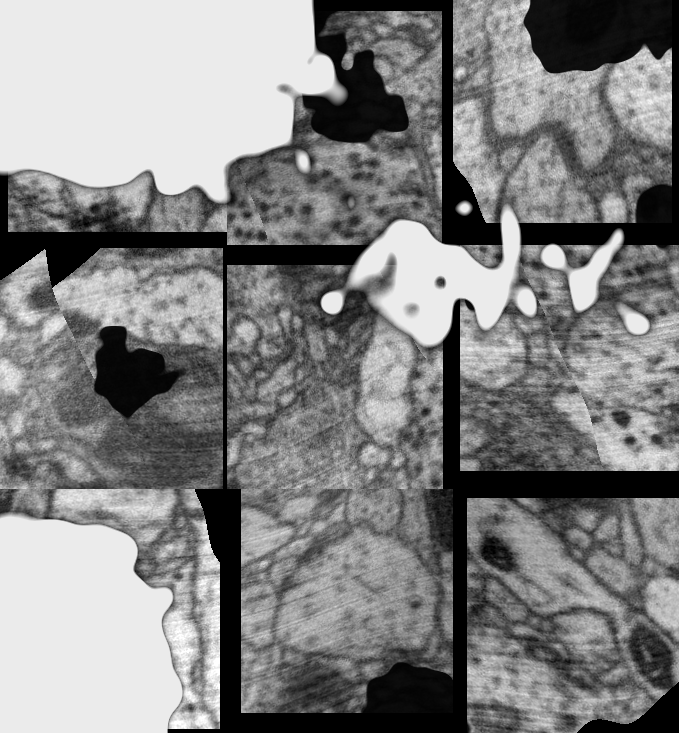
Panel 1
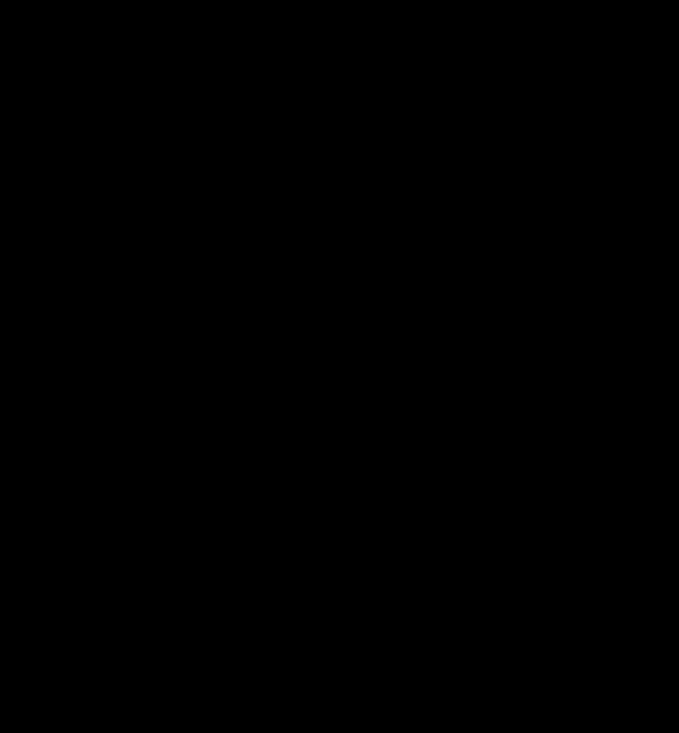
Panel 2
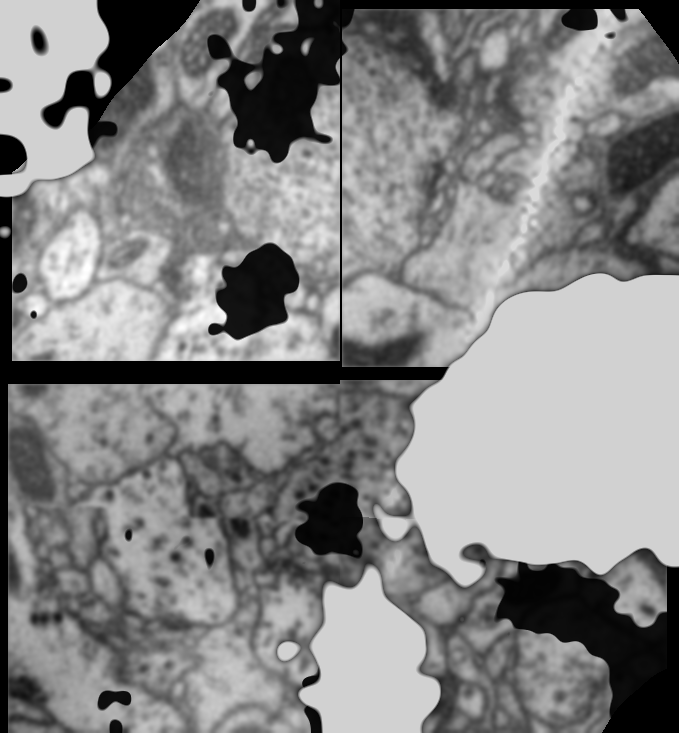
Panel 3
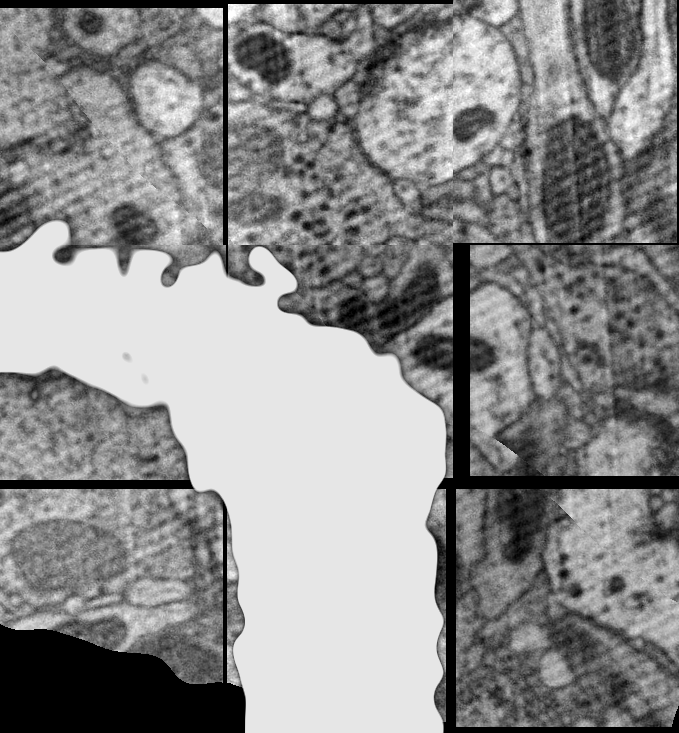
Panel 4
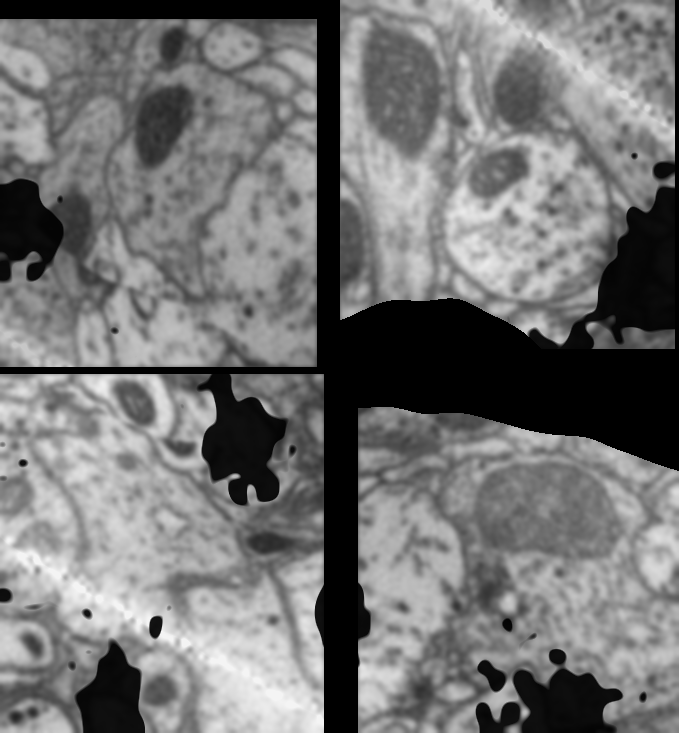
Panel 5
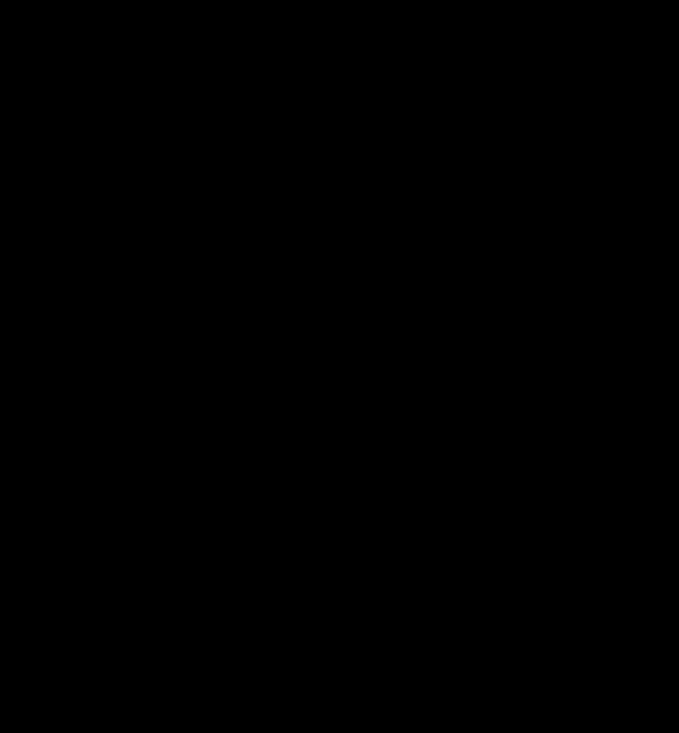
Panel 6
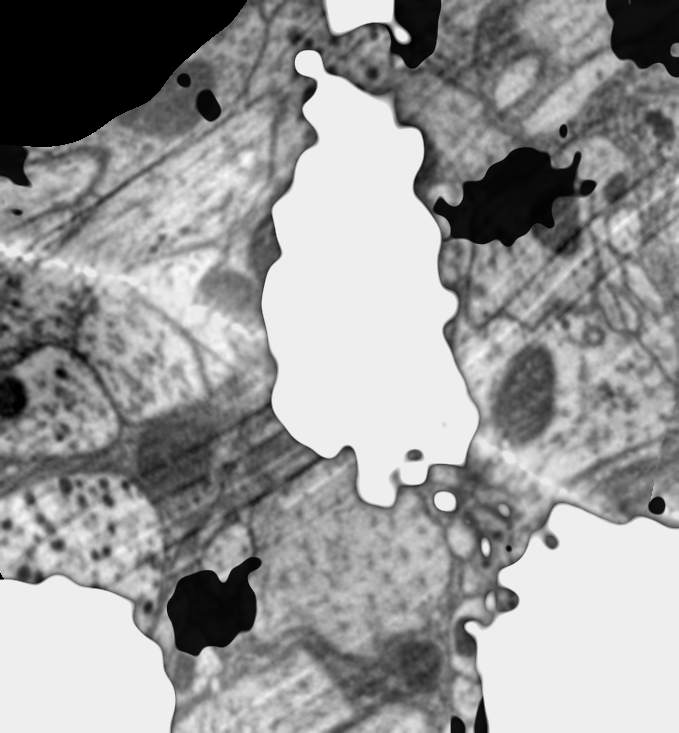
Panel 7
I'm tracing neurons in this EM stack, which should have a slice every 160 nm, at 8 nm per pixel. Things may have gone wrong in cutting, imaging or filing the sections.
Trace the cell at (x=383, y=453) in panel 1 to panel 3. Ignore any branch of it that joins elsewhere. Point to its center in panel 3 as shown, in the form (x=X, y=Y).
(x=478, y=252)

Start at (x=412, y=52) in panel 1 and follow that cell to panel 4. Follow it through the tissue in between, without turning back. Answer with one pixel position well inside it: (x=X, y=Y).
(x=427, y=277)

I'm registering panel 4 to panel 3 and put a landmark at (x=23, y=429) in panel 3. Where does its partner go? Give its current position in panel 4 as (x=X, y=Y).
(x=471, y=543)

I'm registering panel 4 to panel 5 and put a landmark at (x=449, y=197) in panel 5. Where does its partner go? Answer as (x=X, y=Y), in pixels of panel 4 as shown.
(x=524, y=112)

